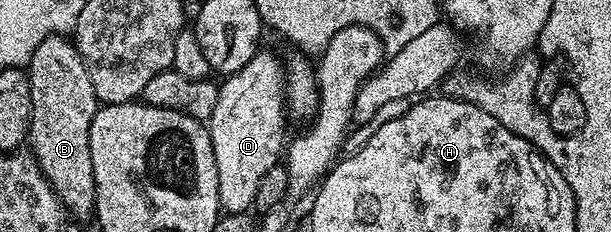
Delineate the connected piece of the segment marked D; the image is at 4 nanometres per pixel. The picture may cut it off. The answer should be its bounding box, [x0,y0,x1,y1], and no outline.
[209,48,289,214]

